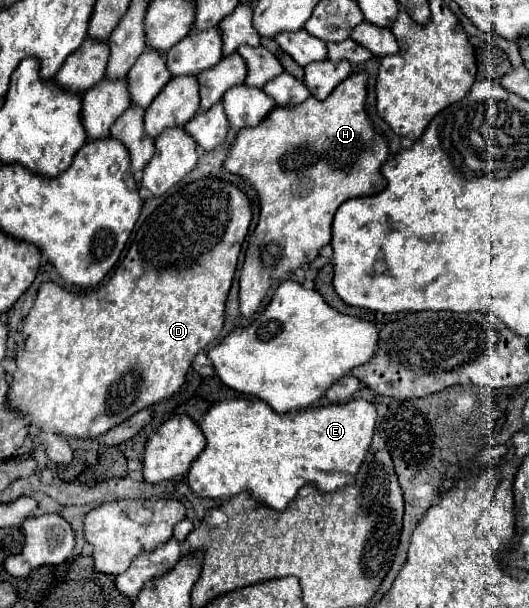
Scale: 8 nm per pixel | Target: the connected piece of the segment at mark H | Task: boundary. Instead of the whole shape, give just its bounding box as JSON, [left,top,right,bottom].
[223,74,389,318]

